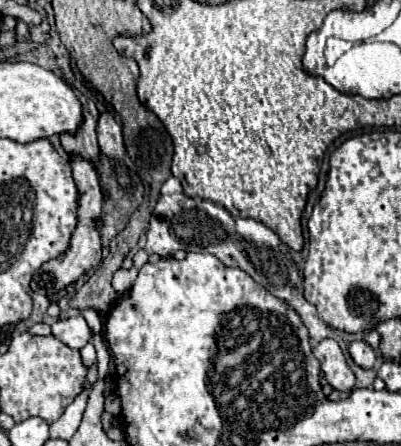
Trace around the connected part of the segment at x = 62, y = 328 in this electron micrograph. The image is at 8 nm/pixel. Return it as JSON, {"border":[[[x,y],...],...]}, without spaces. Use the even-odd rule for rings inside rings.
{"border":[[[80,314],[70,316],[66,320],[56,320],[50,328],[52,334],[72,350],[80,350],[90,340],[90,328]]]}

